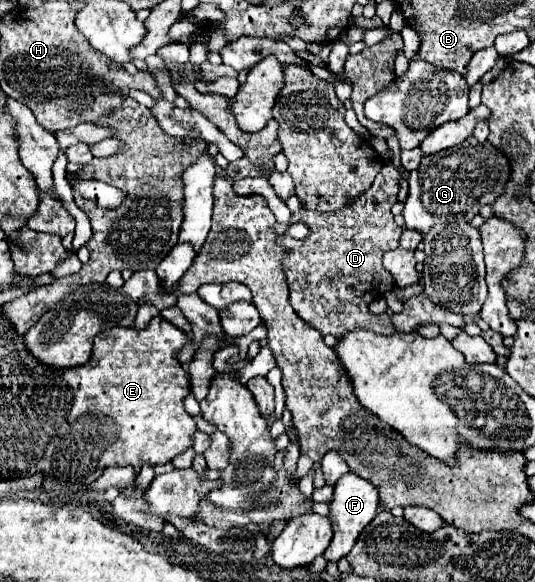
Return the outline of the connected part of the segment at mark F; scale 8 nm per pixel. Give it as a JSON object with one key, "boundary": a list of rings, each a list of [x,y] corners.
{"boundary":[[[353,472],[339,478],[339,482],[335,484],[333,502],[331,502],[331,510],[329,510],[329,522],[333,526],[333,540],[327,548],[327,552],[323,554],[327,562],[339,562],[343,556],[347,556],[351,552],[361,530],[375,518],[377,506],[379,506],[379,496],[377,496],[377,490],[373,488],[373,484],[361,480],[359,476],[353,476]]]}

